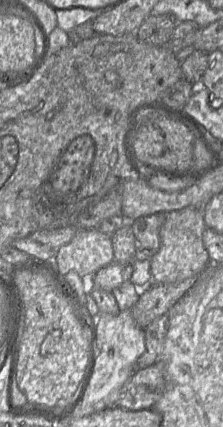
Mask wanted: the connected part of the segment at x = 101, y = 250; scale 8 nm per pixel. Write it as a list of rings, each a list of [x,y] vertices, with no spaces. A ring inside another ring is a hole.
[[[90,228],[78,230],[72,240],[59,249],[53,267],[62,280],[71,271],[87,279],[113,261],[111,237],[98,228]]]

